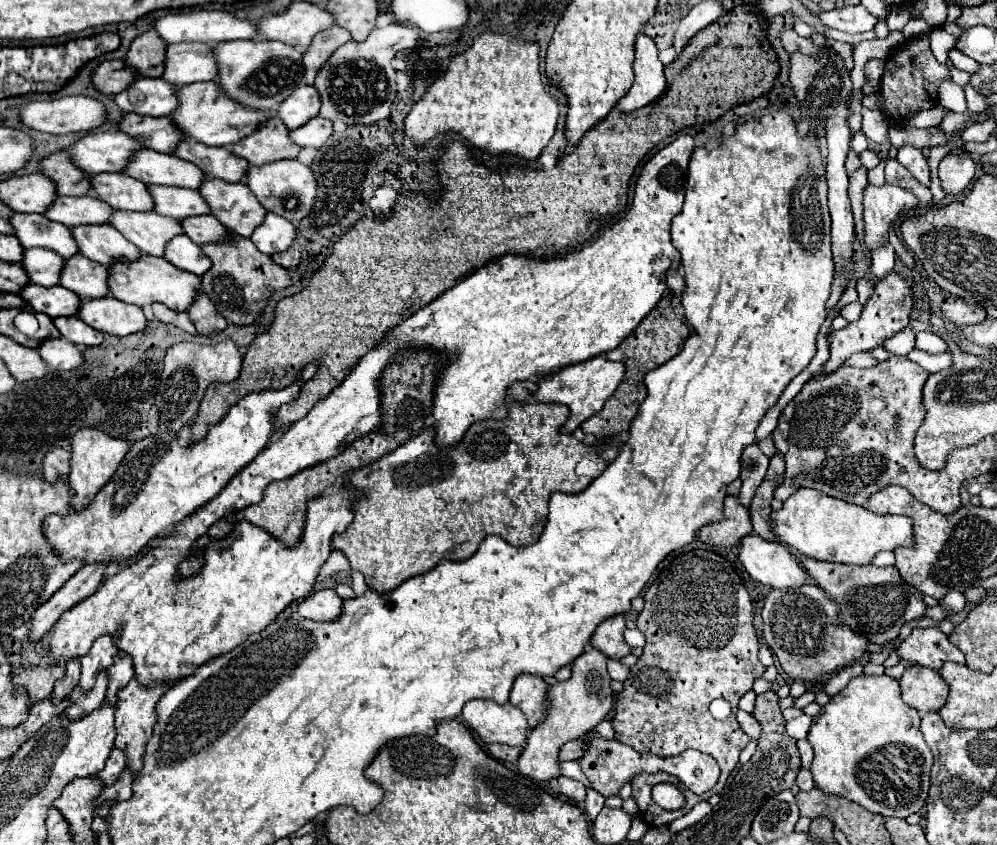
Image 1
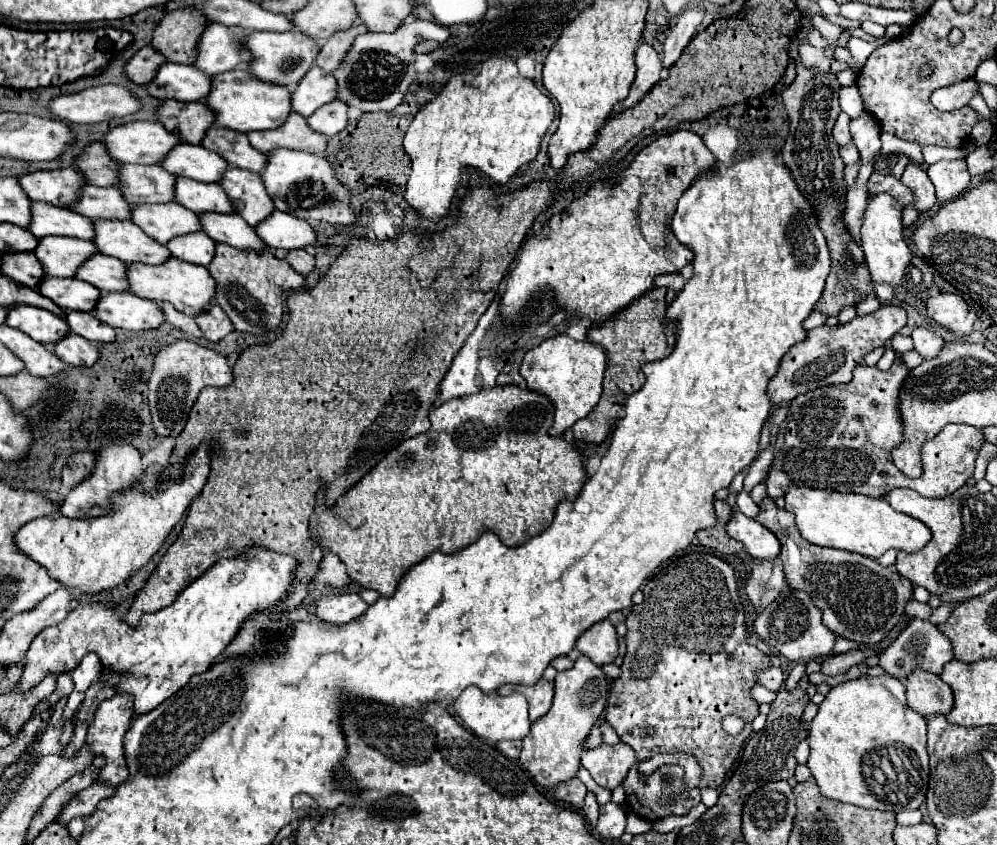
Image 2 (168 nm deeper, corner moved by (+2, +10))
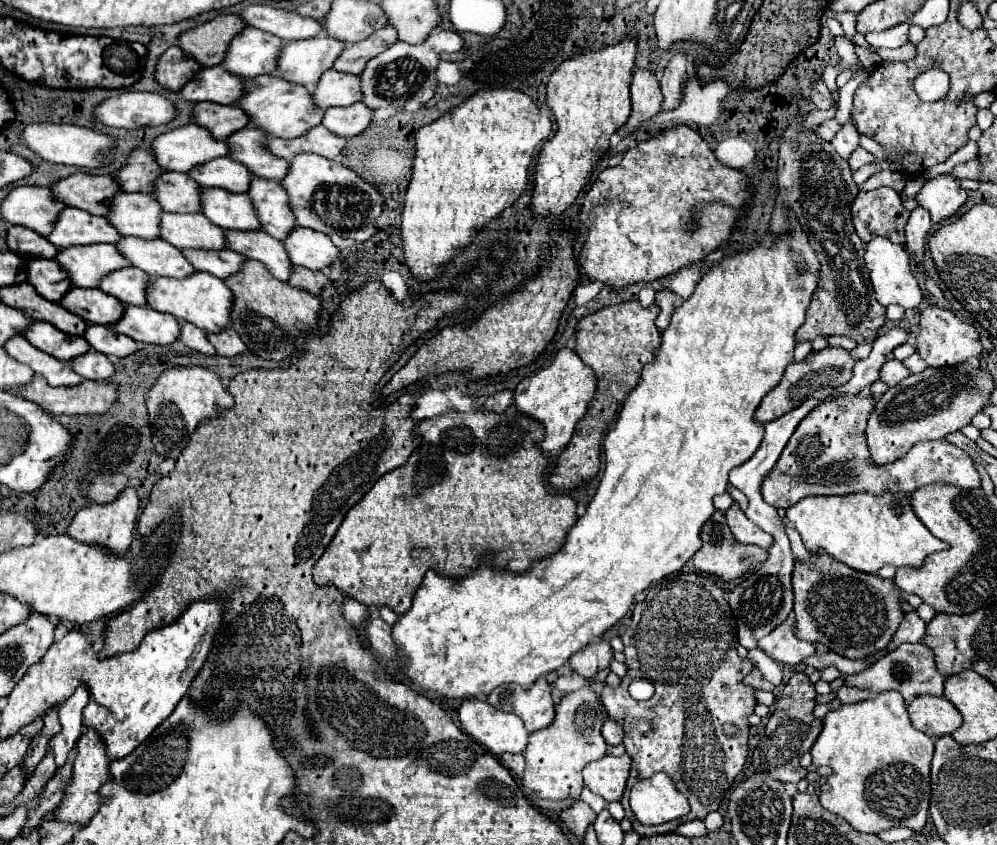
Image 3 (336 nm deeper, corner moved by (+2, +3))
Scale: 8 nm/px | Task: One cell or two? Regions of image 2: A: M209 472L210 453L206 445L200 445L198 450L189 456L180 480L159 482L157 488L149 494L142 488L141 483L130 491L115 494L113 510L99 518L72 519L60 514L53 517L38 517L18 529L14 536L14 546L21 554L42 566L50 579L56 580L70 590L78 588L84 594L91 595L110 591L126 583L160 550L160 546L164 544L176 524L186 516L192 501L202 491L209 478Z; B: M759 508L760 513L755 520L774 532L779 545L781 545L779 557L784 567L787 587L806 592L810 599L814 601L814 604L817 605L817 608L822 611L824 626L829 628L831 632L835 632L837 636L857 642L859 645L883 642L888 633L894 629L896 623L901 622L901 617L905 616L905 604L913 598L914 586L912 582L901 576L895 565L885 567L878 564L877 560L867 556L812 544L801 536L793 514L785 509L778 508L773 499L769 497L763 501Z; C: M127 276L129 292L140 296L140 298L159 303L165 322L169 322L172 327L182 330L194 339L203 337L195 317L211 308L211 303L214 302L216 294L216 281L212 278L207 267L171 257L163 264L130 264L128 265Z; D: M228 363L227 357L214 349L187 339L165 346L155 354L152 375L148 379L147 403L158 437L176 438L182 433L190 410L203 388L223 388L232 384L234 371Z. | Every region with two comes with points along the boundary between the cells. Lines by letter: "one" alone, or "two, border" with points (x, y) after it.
A: one
B: one
C: two, border (159, 303), (168, 301), (180, 311), (194, 317)
D: one

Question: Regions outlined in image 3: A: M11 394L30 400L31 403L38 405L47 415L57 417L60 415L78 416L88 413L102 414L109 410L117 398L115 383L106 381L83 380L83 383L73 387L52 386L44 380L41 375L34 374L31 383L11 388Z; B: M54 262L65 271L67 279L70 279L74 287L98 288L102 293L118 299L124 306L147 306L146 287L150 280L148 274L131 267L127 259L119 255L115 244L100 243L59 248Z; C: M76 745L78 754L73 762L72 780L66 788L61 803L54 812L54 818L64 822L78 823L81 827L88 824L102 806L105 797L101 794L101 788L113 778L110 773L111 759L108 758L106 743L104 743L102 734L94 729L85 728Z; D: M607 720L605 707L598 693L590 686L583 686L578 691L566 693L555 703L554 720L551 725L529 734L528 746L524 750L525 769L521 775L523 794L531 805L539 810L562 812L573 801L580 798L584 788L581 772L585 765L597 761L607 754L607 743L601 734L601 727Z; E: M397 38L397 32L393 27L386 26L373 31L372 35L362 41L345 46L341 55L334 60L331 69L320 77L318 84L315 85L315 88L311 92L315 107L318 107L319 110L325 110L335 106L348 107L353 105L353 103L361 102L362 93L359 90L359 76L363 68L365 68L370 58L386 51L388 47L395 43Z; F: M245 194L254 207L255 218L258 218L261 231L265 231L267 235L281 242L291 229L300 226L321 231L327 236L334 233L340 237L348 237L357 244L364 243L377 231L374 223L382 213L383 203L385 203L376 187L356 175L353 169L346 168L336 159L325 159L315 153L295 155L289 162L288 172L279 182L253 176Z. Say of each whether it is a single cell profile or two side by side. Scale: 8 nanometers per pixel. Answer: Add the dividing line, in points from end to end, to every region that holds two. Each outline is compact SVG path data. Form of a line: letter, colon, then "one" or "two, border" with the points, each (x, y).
A: one
B: two, border (129, 266), (110, 270), (99, 280), (97, 287)
C: one
D: one
E: two, border (331, 68), (345, 72), (358, 76)
F: two, border (279, 181), (279, 184), (285, 191), (290, 212), (297, 225)

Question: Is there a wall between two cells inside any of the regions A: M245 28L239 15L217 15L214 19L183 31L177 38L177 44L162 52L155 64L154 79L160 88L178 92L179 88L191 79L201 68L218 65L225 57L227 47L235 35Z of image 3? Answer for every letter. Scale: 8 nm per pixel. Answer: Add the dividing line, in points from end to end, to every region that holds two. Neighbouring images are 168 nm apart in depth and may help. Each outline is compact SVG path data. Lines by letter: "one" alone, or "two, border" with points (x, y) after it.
A: two, border (175, 45), (188, 55), (201, 67)

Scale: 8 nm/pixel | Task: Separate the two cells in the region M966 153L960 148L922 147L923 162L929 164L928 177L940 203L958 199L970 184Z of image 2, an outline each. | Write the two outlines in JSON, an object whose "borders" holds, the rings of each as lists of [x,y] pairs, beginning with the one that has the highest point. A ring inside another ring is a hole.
{"borders":[[[[942,146],[922,147],[923,162],[934,164],[939,160],[966,159],[966,153],[960,148],[946,148]]],[[[965,159],[939,160],[928,166],[927,170],[940,203],[958,199],[970,184],[971,175]]]]}

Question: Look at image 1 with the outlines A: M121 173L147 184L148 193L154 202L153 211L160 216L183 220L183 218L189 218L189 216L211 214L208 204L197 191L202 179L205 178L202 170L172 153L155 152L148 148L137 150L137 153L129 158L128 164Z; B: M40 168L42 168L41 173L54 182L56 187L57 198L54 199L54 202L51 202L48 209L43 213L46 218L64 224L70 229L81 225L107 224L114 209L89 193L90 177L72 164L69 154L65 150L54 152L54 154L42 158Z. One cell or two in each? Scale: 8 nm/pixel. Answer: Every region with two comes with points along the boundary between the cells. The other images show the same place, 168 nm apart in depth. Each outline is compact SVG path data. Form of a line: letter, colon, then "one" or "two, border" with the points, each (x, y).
A: two, border (147, 185), (152, 183), (163, 184), (196, 190)
B: two, border (88, 194), (77, 196), (59, 195), (57, 197)

